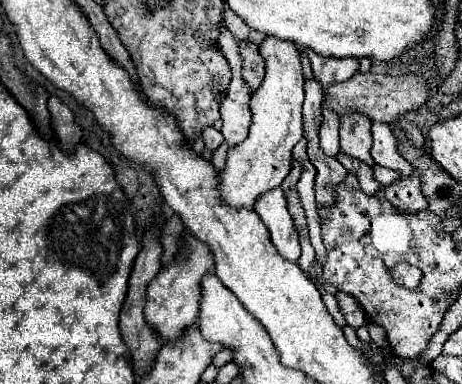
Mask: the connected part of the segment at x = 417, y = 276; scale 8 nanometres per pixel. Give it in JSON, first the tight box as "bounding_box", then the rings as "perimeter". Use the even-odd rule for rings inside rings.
{"bounding_box":[390,263,422,289],"perimeter":[[[398,263],[396,267],[390,269],[390,277],[396,285],[406,287],[406,289],[416,289],[422,279],[422,271],[410,263]]]}

